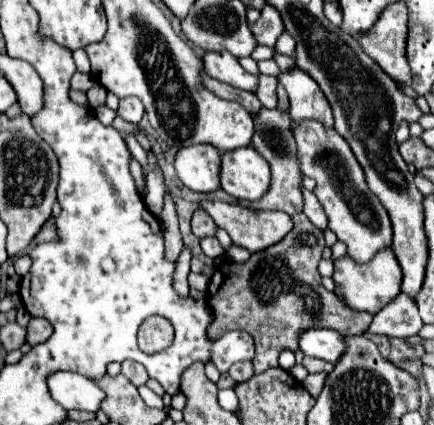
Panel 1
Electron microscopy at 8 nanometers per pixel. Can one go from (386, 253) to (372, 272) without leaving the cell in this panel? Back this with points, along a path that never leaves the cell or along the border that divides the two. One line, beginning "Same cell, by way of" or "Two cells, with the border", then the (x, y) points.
Same cell, by way of (382, 263)

